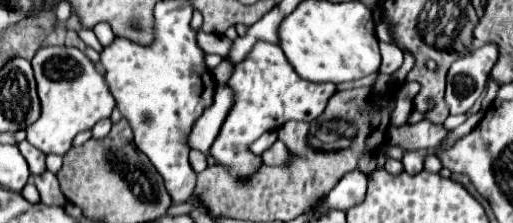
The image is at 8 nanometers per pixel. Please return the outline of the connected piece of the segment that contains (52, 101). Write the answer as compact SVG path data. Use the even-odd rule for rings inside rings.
M43 46L31 60L41 100L41 118L27 128L27 140L45 154L65 154L79 132L93 130L99 120L111 118L115 98L105 82L105 74L75 46Z

